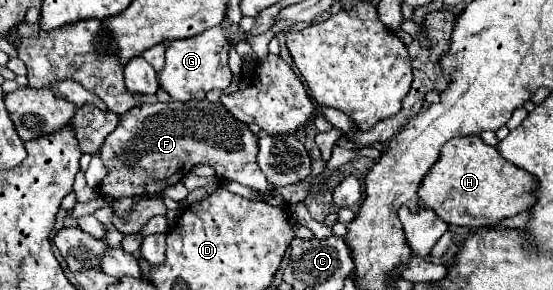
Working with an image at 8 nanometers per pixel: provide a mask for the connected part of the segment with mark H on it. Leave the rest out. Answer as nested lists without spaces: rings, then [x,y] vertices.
[[[463,136],[453,138],[443,146],[441,158],[419,188],[419,204],[435,210],[447,224],[467,228],[497,226],[501,220],[533,208],[537,202],[537,196],[533,194],[537,186],[537,178],[515,164],[509,164],[495,146],[485,144],[479,136]]]

